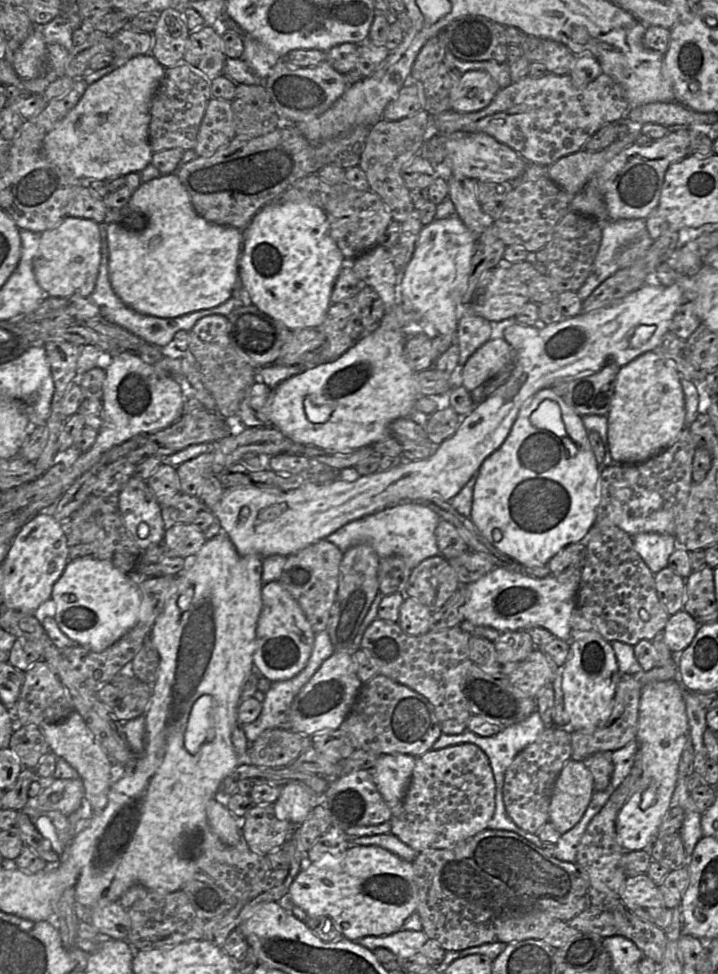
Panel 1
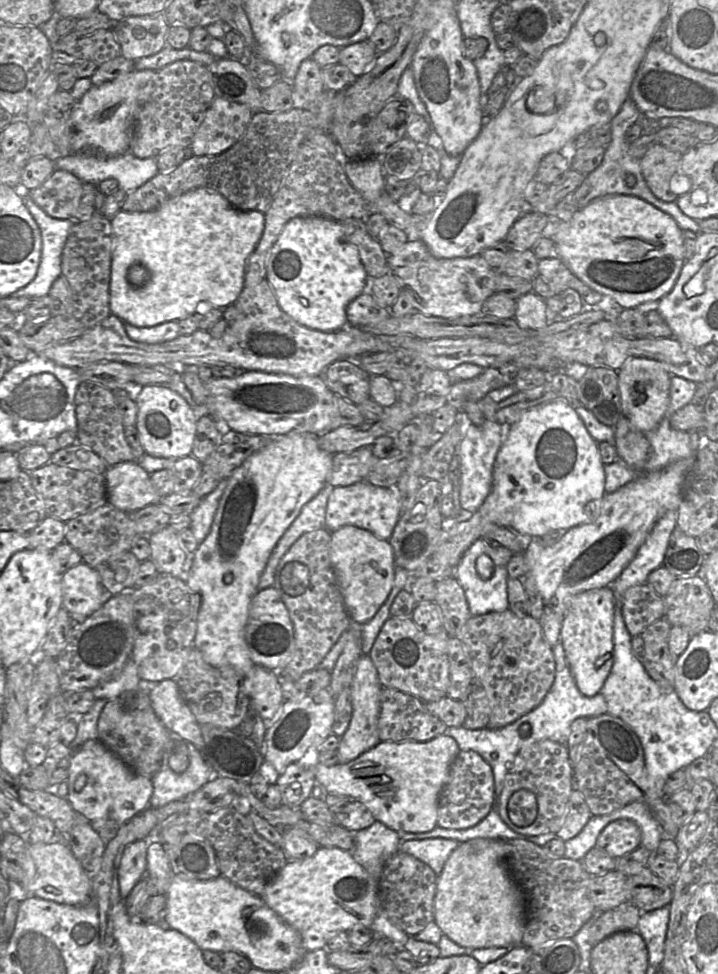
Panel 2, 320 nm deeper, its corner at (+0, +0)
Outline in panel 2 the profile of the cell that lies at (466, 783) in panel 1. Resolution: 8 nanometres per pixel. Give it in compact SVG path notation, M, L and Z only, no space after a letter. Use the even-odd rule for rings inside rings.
M460 751L452 762L447 782L438 801L437 825L447 829L467 829L490 812L495 800L491 766L475 751Z

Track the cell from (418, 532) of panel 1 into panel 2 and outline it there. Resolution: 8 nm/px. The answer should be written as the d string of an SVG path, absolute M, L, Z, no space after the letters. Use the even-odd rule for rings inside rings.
M360 481L333 489L327 503L325 528L334 532L344 526L355 526L370 531L382 540L389 540L402 513L400 497L395 488L382 488Z

